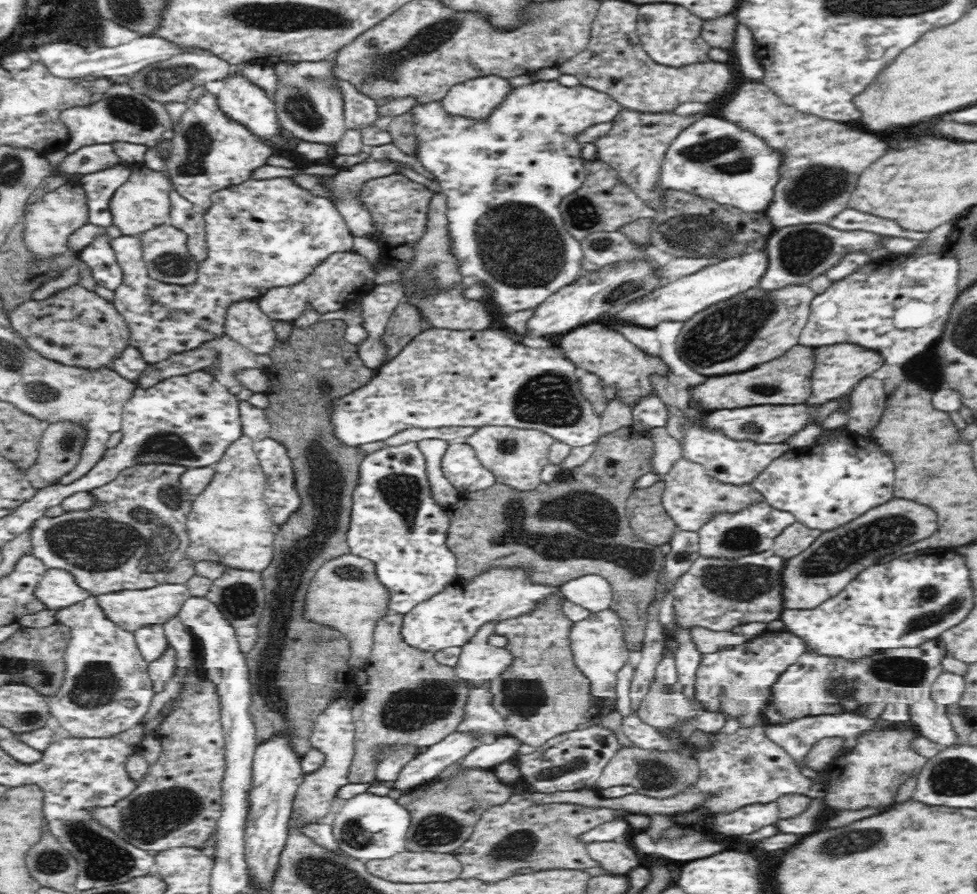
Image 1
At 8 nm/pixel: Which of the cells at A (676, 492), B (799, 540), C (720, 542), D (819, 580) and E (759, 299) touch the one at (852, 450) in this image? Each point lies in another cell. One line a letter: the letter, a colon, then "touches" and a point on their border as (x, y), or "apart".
A: touches (757, 490)
B: touches (809, 527)
C: touches (780, 509)
D: touches (858, 516)
E: apart

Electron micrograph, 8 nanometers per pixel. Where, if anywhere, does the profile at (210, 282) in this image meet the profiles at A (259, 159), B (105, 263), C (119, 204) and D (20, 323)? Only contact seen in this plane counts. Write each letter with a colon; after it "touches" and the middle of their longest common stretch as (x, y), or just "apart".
A: touches (222, 188)
B: touches (117, 264)
C: touches (129, 234)
D: touches (123, 320)

